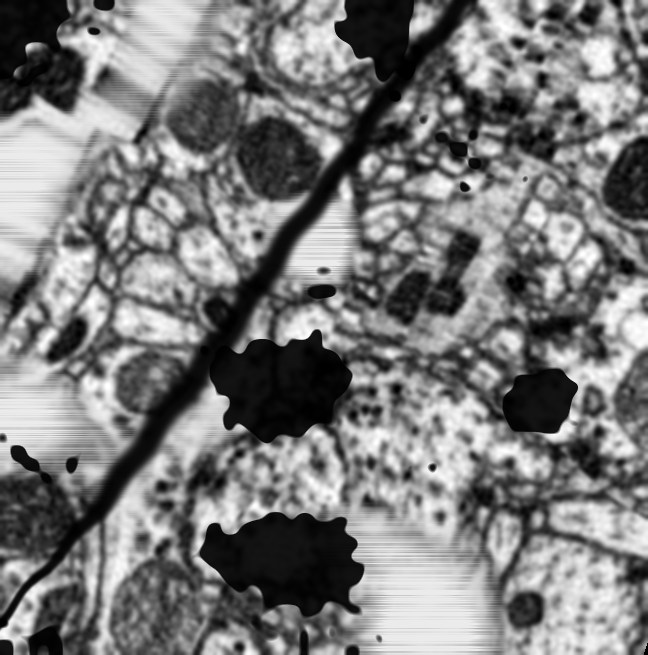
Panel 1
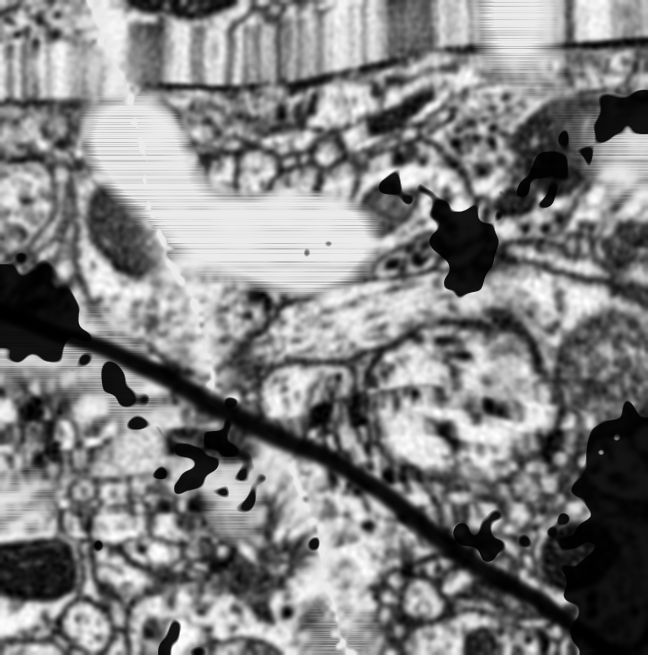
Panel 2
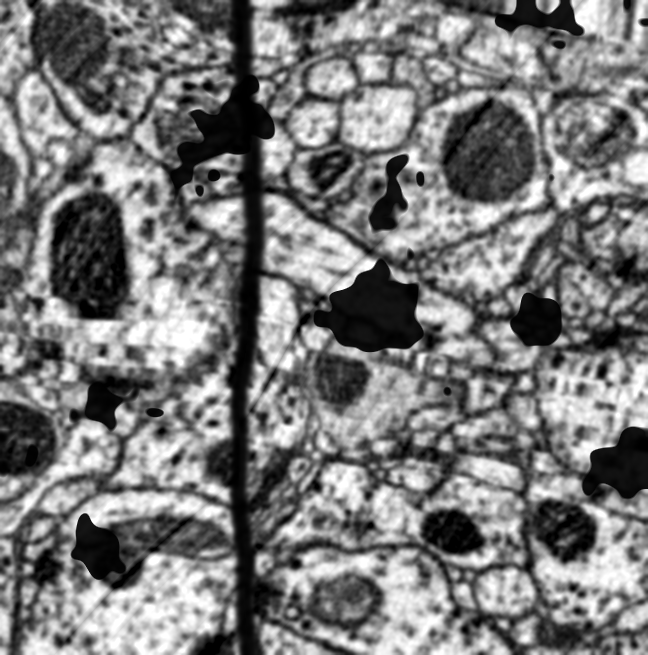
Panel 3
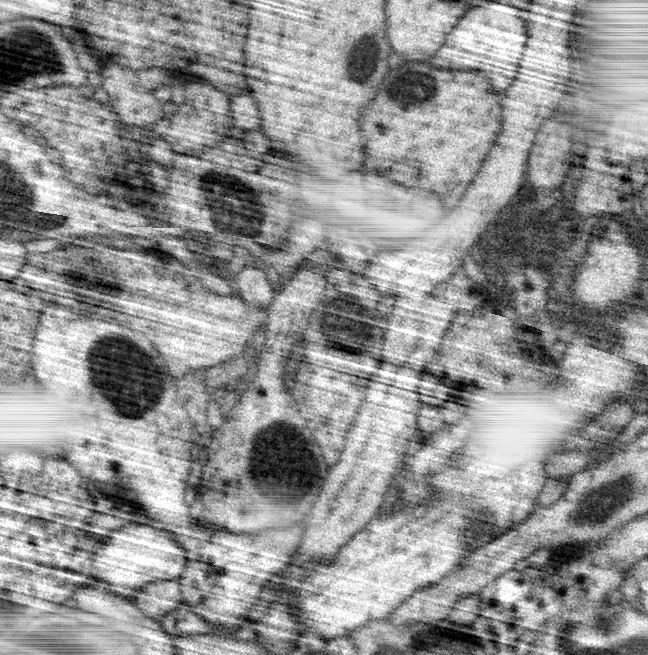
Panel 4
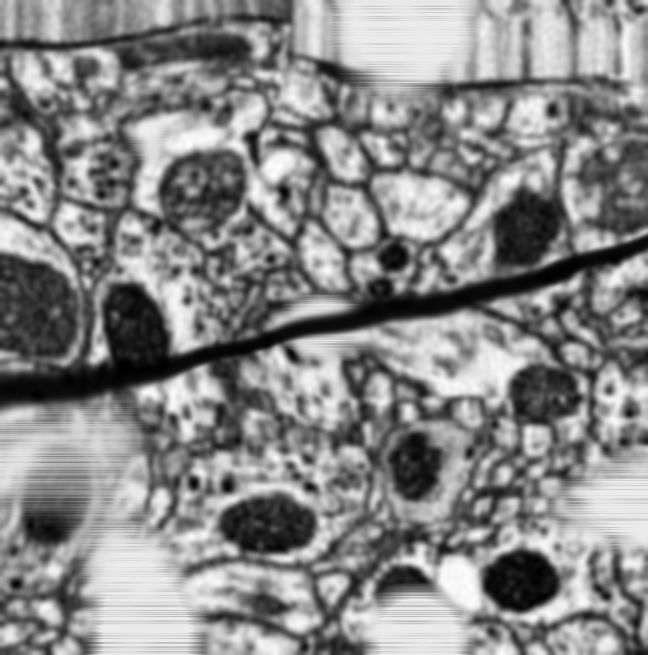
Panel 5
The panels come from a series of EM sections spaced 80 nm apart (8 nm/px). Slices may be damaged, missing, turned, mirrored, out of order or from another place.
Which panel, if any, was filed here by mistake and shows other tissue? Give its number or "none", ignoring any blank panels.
4

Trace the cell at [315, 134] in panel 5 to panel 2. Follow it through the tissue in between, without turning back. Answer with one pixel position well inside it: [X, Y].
[256, 171]

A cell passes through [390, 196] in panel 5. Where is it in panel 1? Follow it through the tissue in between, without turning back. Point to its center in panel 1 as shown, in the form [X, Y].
[202, 253]

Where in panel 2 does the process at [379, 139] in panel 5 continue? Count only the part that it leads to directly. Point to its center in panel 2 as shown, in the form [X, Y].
[221, 179]

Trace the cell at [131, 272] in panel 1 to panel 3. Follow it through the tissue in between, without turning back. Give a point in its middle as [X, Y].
[312, 122]

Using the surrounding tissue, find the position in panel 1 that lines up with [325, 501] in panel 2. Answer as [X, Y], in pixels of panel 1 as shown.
[445, 391]

